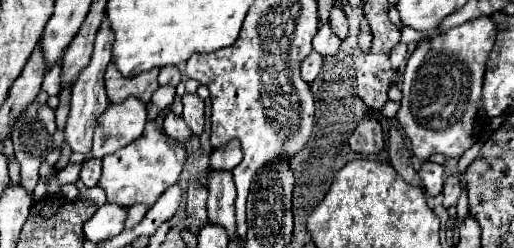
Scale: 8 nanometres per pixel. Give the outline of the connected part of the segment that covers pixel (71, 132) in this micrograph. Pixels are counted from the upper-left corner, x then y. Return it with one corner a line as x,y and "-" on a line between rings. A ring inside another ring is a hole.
101,23
97,37
95,37
95,47
93,47
93,55
89,65
81,71
79,79
73,85
73,97
71,97
71,113
69,113
69,121
65,127
65,139
71,145
73,151
87,155
91,151
93,145
93,129
97,125
97,117
105,111
105,107
109,105
107,93
105,93
105,85
103,85
103,75
105,69
111,61
111,47
113,47
113,31
109,31
109,23

